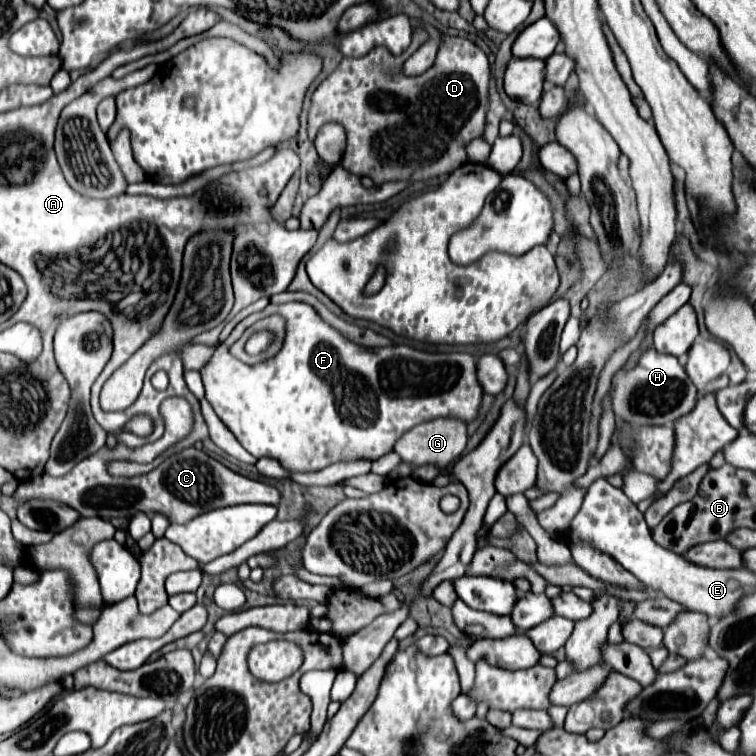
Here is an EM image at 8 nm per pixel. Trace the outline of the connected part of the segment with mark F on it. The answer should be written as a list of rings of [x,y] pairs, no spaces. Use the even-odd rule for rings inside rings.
[[[270,303],[264,311],[240,321],[240,325],[202,367],[200,375],[206,399],[240,445],[256,459],[276,459],[288,471],[320,471],[338,461],[376,461],[378,457],[390,453],[396,439],[414,425],[436,417],[460,417],[464,423],[472,421],[482,399],[482,387],[476,381],[476,361],[472,355],[424,353],[406,345],[366,349],[354,345],[336,329],[330,329],[330,325],[324,323],[306,303]],[[270,315],[280,315],[286,321],[286,337],[278,355],[256,365],[246,365],[234,359],[228,353],[228,347],[236,343],[250,325]]]

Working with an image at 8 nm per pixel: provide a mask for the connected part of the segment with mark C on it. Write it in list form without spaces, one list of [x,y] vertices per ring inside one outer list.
[[[104,445],[98,453],[82,459],[78,465],[74,465],[72,471],[68,471],[62,477],[50,477],[44,473],[32,481],[26,481],[16,489],[14,499],[18,503],[28,501],[32,497],[54,499],[76,509],[82,517],[98,515],[102,519],[114,519],[114,517],[130,519],[138,511],[146,515],[160,513],[170,523],[186,523],[218,507],[228,507],[238,503],[278,505],[280,501],[280,493],[276,487],[242,477],[196,447],[188,447],[188,449],[182,449],[180,453],[166,457],[154,471],[138,477],[108,475],[106,471],[106,463],[110,461],[108,455],[110,455],[110,447]]]

